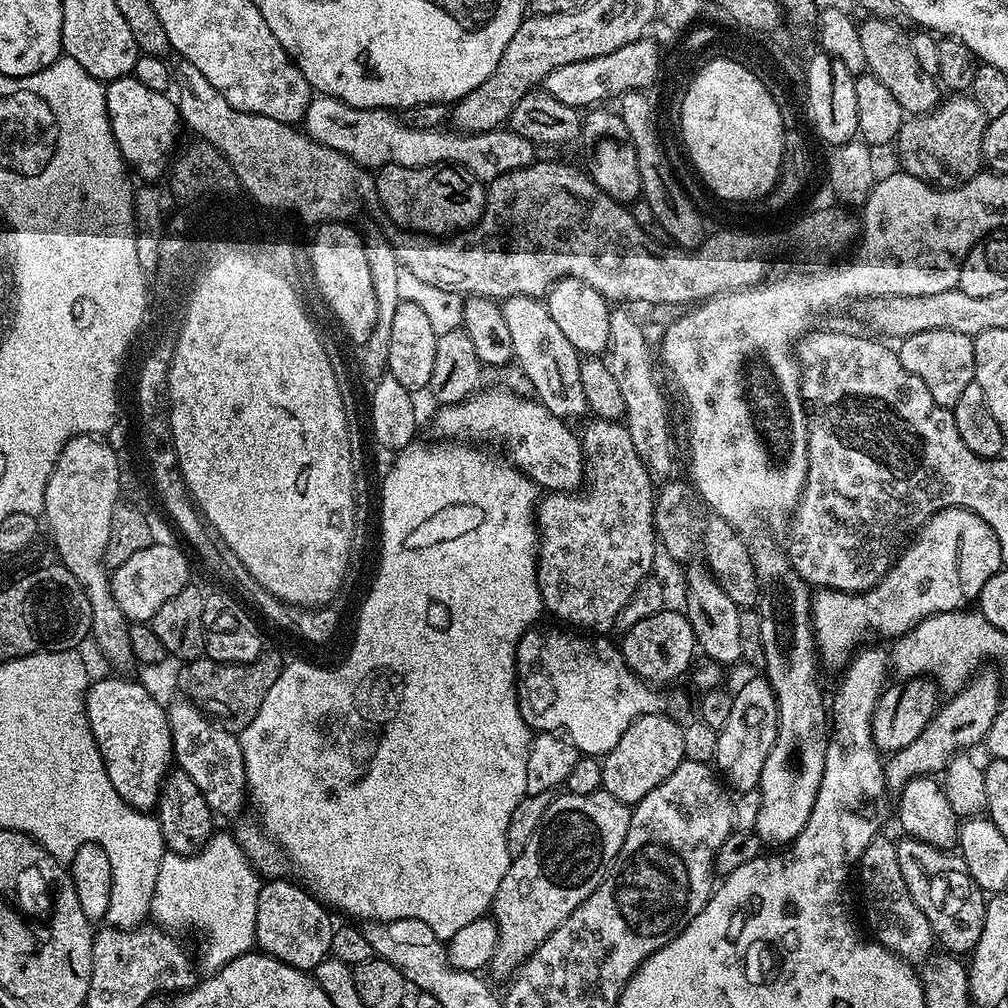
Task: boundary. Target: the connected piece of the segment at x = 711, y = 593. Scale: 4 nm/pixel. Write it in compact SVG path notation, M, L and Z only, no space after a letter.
M707 567L692 568L688 572L688 581L684 584L684 604L690 626L696 635L699 651L707 659L721 666L741 663L742 660L742 622L741 609L726 595L726 590L718 586Z

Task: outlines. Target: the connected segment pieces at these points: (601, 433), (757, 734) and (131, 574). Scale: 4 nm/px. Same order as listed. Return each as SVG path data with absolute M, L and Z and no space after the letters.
M599 418L588 422L582 431L586 483L567 492L548 492L536 505L538 555L534 560L534 583L540 587L541 605L565 620L560 622L576 630L604 634L615 625L622 606L630 602L637 586L653 575L652 563L658 553L656 526L652 523L654 481L642 458L638 458L638 450L634 450L627 423Z
M757 674L753 680L746 681L740 689L735 689L726 726L718 730L718 750L714 764L722 773L727 787L737 793L759 789L760 771L775 741L776 696L772 693L772 687L768 685L767 679Z
M157 542L144 544L137 552L128 552L125 560L111 573L114 602L118 602L118 610L129 622L150 622L154 614L158 614L162 602L174 598L178 590L190 583L188 576L188 560L180 548L172 544Z

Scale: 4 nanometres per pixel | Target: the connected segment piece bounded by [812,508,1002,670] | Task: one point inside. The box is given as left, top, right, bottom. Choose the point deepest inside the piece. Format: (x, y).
(955, 553)

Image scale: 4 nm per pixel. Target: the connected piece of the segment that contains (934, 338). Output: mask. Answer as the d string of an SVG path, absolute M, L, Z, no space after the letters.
M922 330L922 334L910 334L899 341L898 355L902 366L906 366L914 378L922 378L934 402L952 409L962 390L966 390L966 386L970 386L976 378L972 342L973 337L958 334L954 330Z

